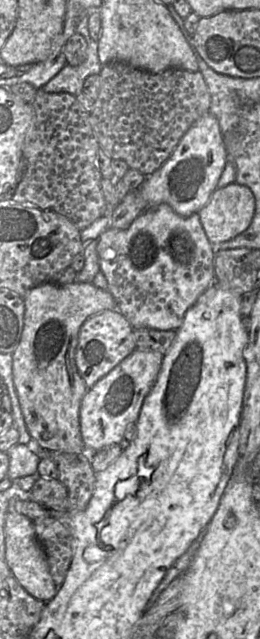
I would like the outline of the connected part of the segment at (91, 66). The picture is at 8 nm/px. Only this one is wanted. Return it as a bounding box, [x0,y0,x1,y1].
[41,16,103,95]

